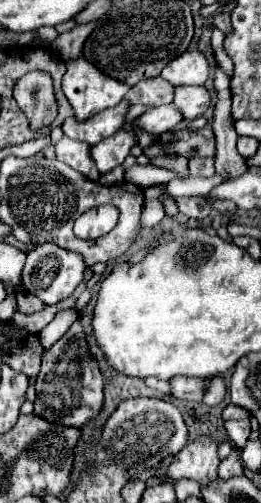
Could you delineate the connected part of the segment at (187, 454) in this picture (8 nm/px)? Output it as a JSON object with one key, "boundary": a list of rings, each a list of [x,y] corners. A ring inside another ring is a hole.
{"boundary":[[[196,441],[196,445],[186,445],[172,461],[168,477],[174,481],[192,479],[198,485],[210,485],[218,479],[218,445],[212,441]]]}

